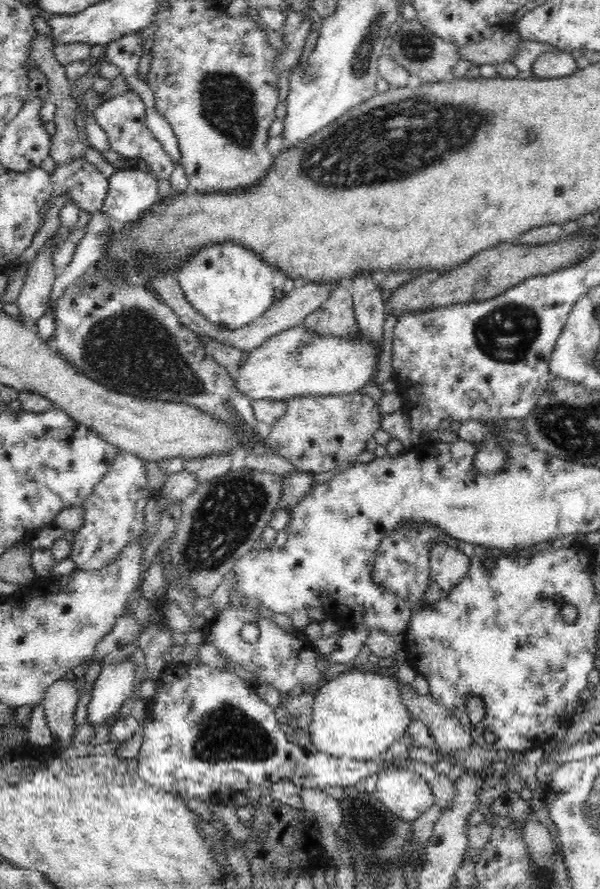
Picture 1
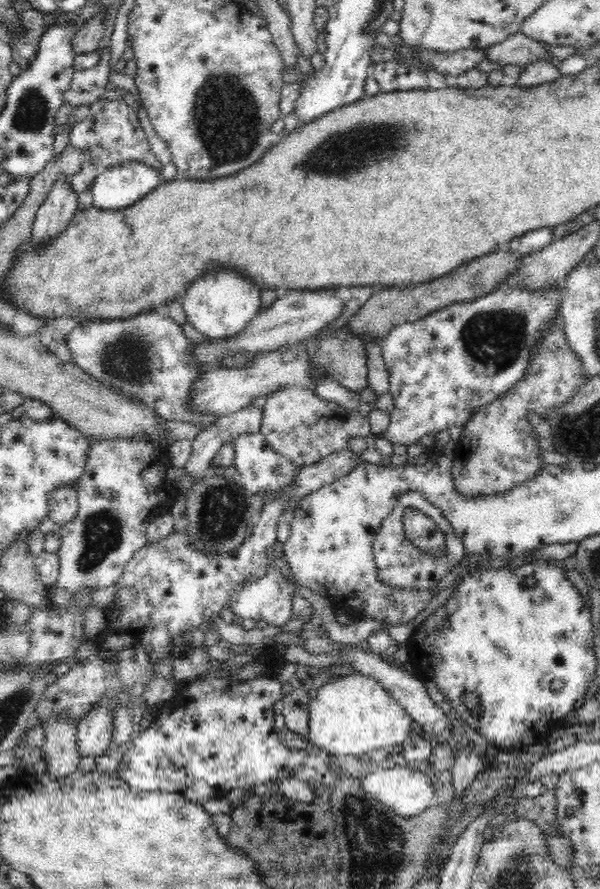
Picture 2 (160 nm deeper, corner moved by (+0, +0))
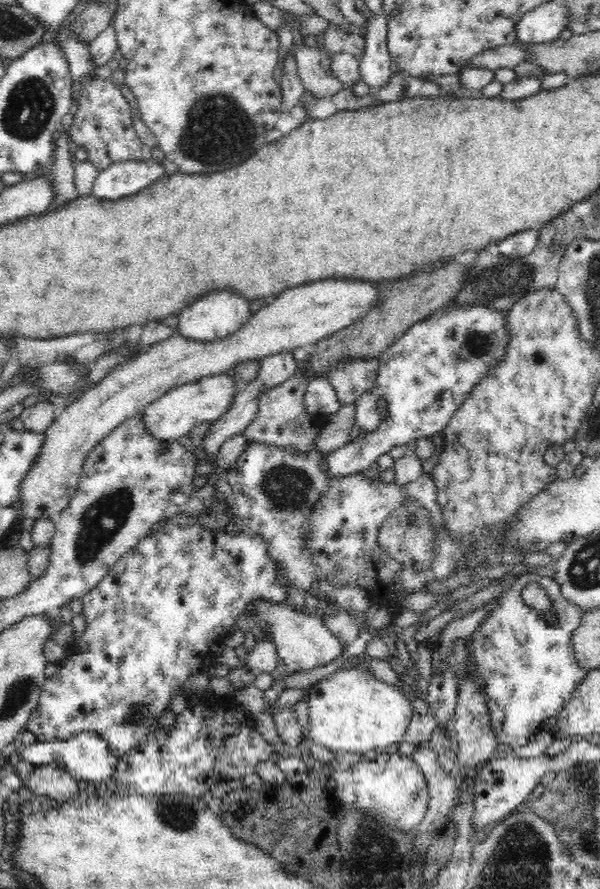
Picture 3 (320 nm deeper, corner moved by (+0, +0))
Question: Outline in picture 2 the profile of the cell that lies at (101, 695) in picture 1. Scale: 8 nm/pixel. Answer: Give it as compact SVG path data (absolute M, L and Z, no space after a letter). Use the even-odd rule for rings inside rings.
M102 700L100 706L92 708L78 723L78 753L80 759L100 759L113 743L114 717L109 700Z

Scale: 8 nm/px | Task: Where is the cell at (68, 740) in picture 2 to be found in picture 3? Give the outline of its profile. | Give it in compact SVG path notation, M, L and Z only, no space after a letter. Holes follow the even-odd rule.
M56 765L36 768L25 781L25 788L33 795L50 798L58 804L70 801L79 793L78 781L74 776Z

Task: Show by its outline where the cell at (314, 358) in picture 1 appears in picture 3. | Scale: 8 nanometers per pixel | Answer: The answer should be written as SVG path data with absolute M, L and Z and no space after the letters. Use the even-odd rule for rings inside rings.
M230 373L202 378L194 383L184 384L170 389L164 396L153 400L140 414L145 429L160 442L176 441L181 436L187 435L196 425L202 422L217 421L233 403L237 390L242 388L242 383Z

